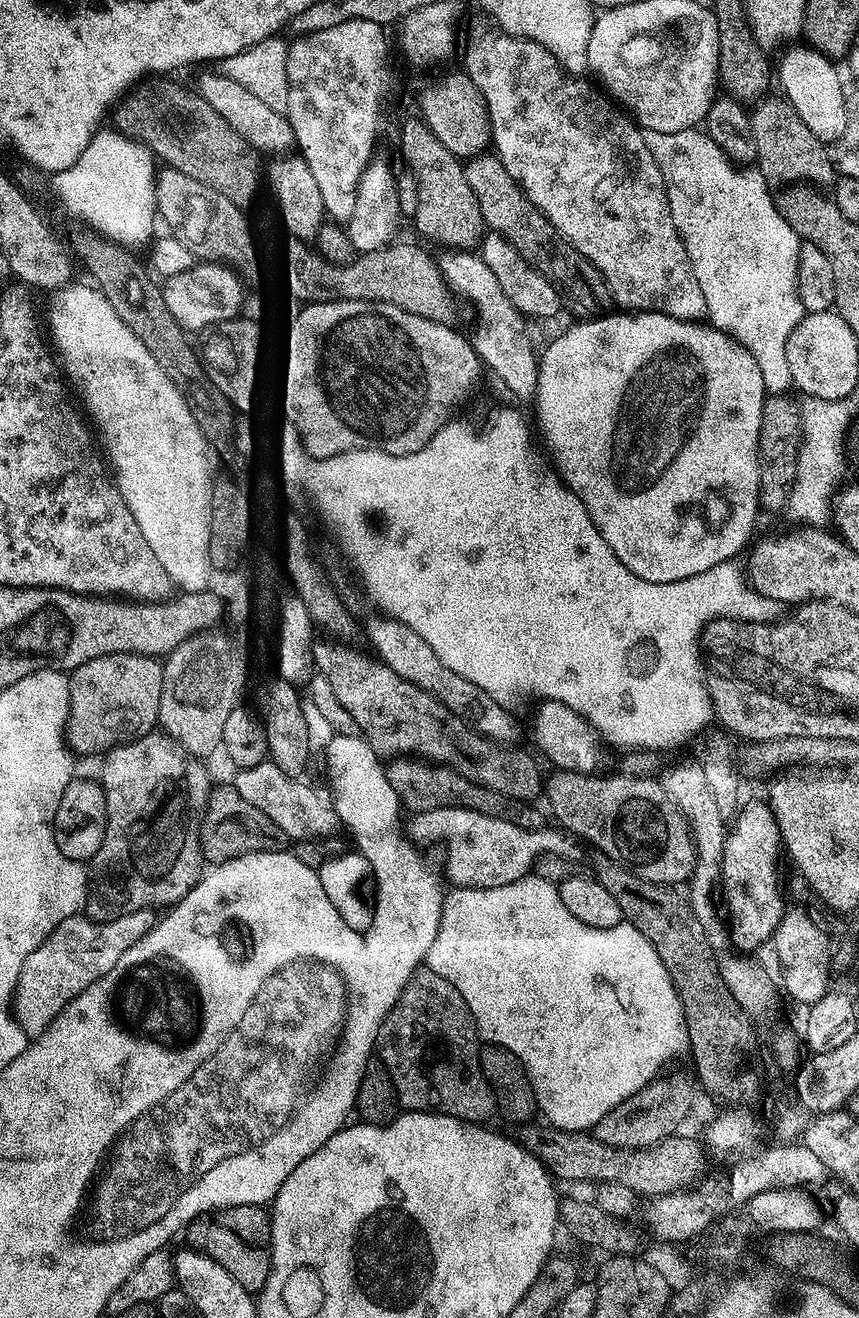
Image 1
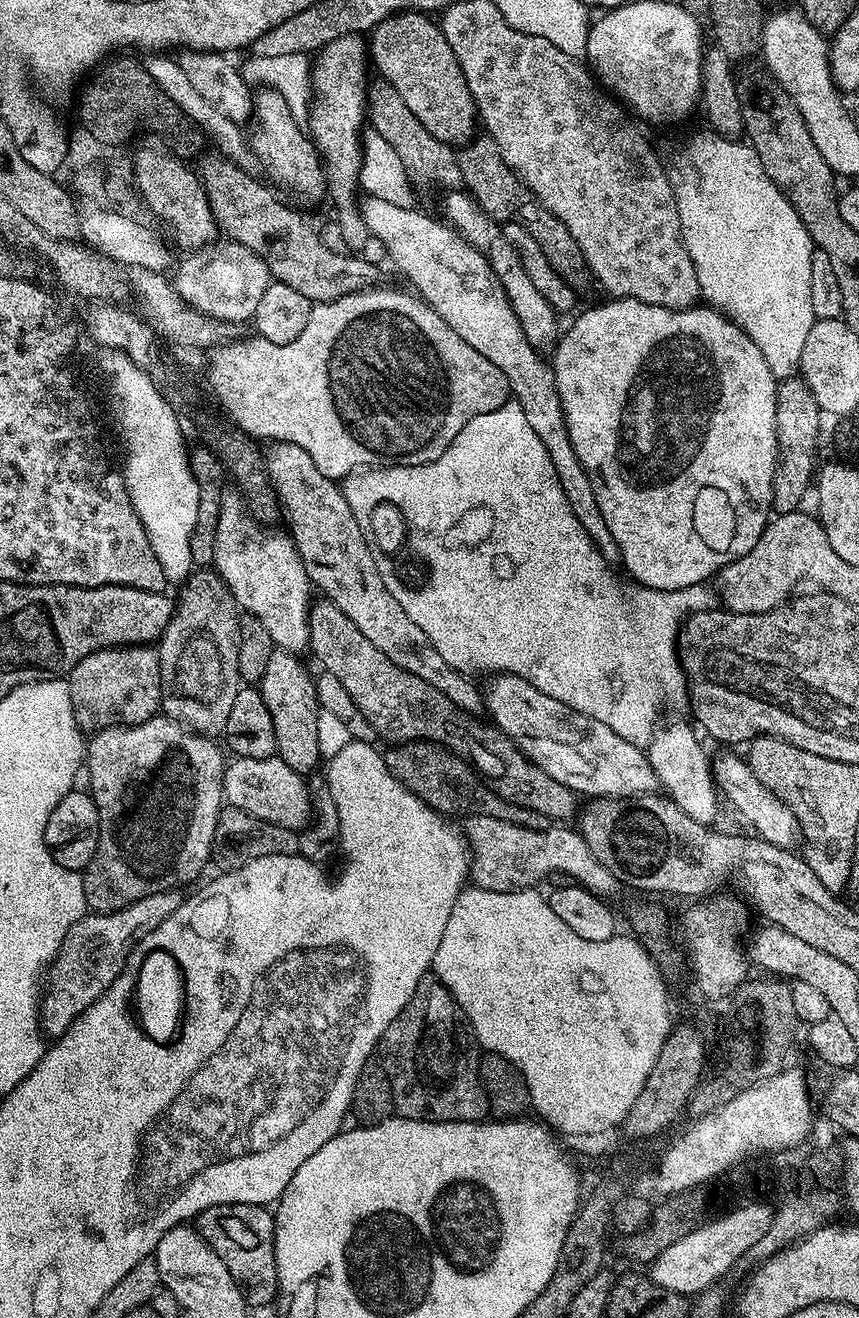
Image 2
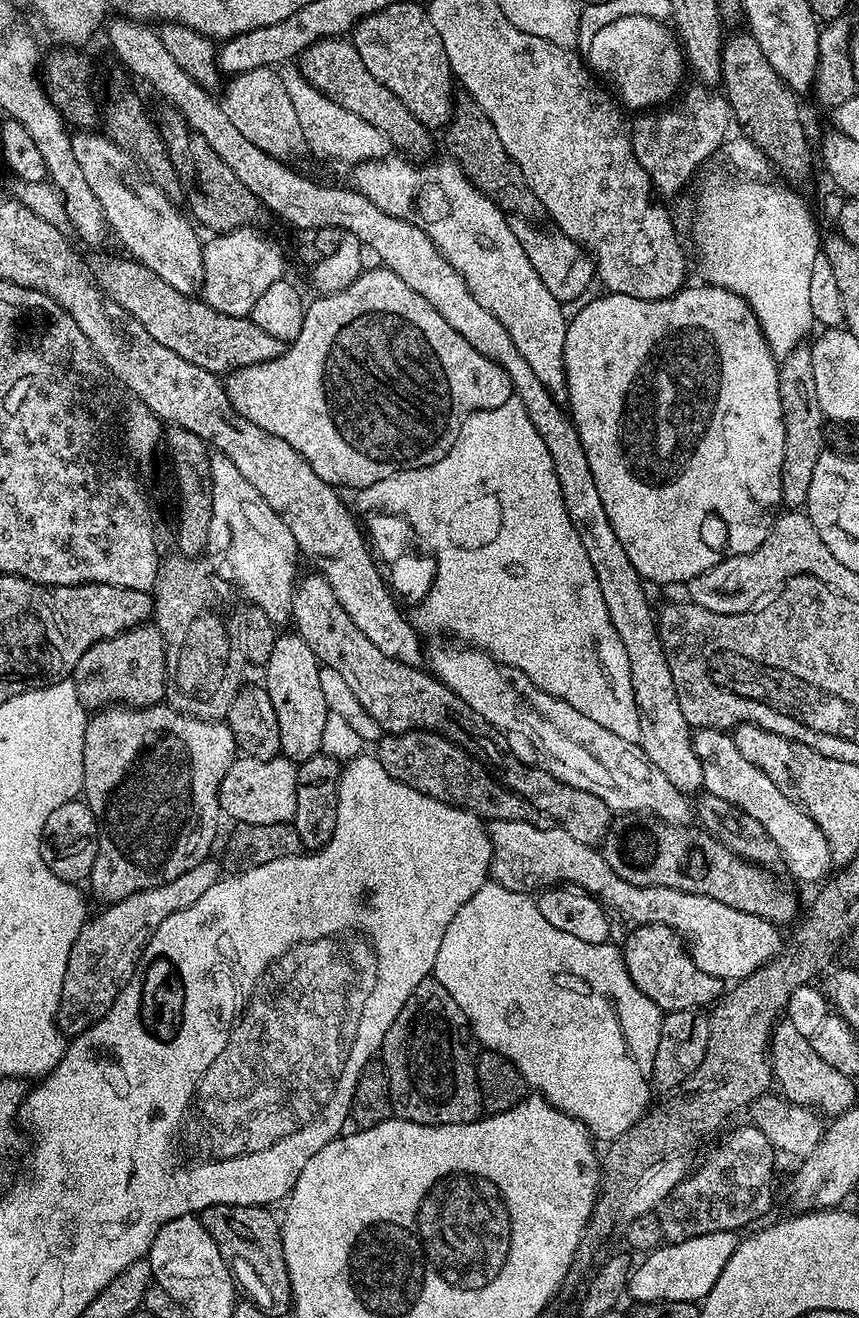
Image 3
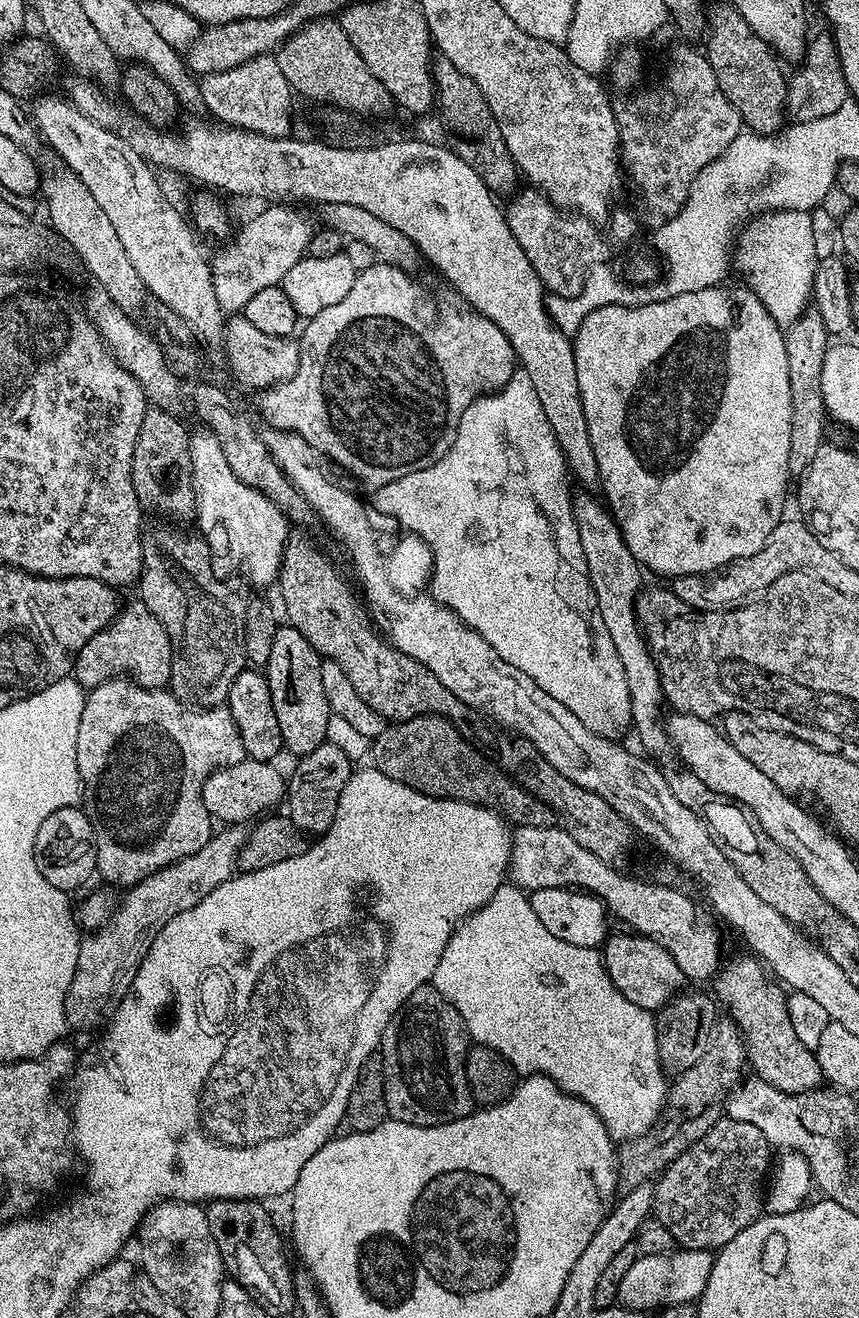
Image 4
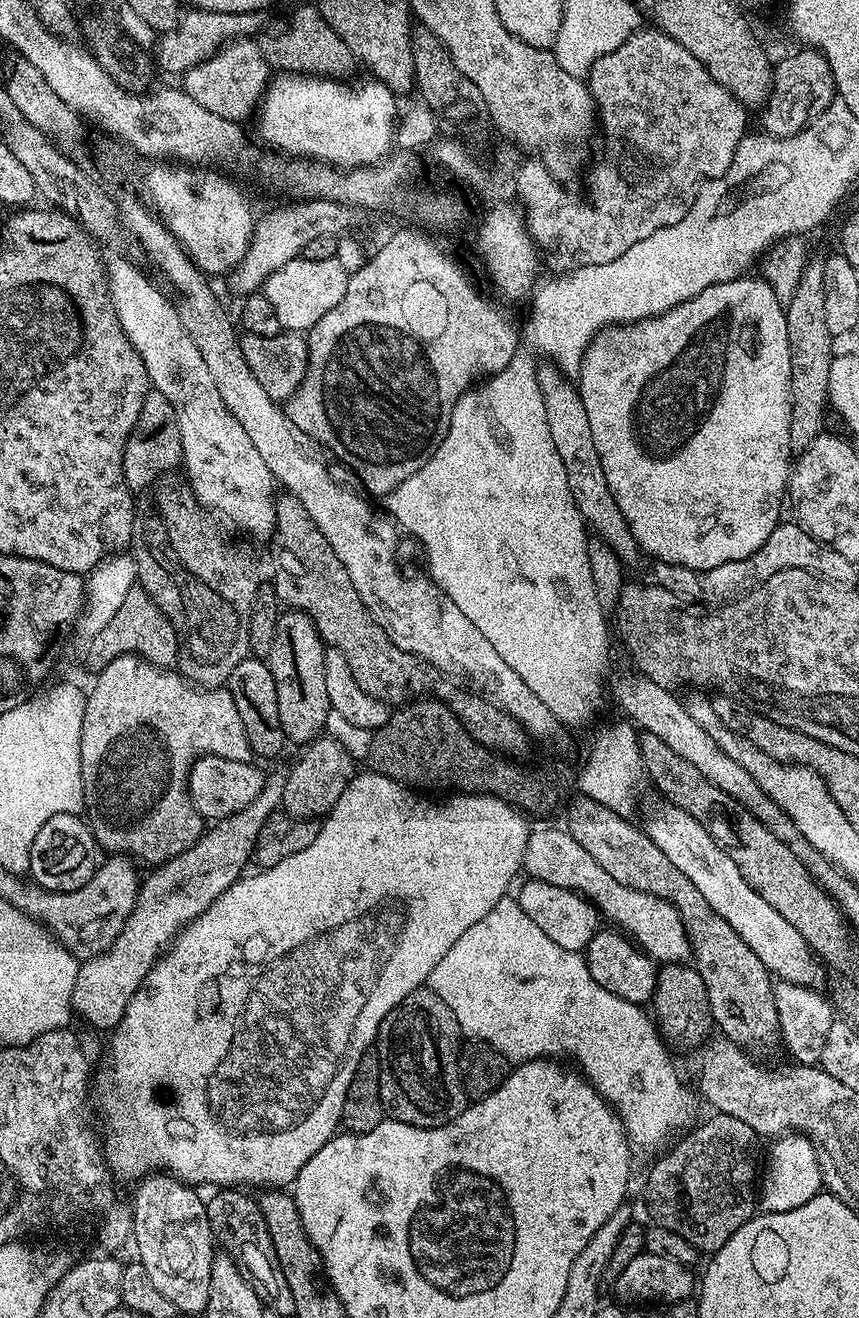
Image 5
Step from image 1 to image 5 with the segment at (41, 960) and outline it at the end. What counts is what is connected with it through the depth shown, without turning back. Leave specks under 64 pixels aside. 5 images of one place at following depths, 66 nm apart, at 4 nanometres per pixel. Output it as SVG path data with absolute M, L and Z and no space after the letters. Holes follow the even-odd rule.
M269 775L264 781L262 794L258 794L250 806L215 821L200 835L198 842L190 846L190 850L164 864L155 865L149 871L152 873L141 879L136 905L118 938L101 956L87 957L80 965L72 995L72 1011L77 1017L81 1016L94 1030L116 1029L118 1022L122 1022L122 1014L126 1014L130 998L134 998L140 983L148 977L180 930L245 875L244 867L253 859L259 831L283 802L284 776Z

